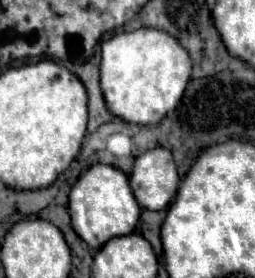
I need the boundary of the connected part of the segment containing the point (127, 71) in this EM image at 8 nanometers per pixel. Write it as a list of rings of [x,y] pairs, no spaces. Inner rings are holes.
[[[136,29],[112,35],[102,41],[100,87],[112,115],[134,125],[158,125],[164,115],[176,109],[190,81],[192,61],[188,51],[166,31]]]

